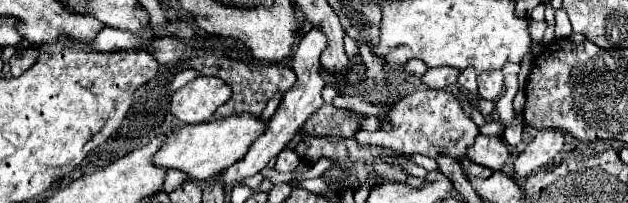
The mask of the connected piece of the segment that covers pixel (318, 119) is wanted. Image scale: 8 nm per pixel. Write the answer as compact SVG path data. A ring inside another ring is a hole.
M323 104L317 112L309 116L309 120L303 126L303 134L315 134L315 136L341 136L341 138L353 138L357 132L361 132L361 116L355 112L349 112L345 108L335 108L333 104Z

